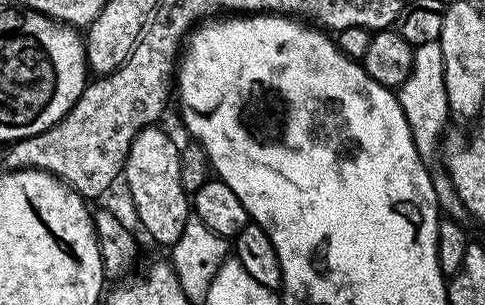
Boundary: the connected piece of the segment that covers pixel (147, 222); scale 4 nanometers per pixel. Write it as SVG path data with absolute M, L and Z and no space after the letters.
M160 125L143 127L134 137L124 162L122 183L128 186L132 207L145 233L156 243L173 245L182 236L190 216L190 195L184 191L179 173L181 148L162 128Z

